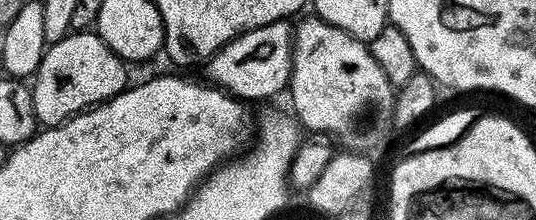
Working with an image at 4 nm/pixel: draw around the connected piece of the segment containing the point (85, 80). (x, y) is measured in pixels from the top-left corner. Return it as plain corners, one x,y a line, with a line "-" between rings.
74,30
47,47
32,80
35,118
42,126
57,126
87,108
103,104
127,87
127,65
94,30

